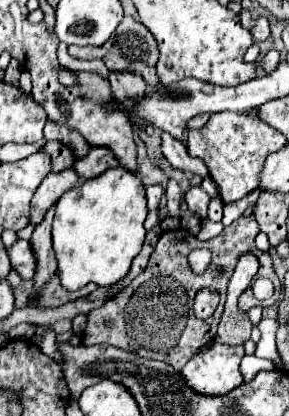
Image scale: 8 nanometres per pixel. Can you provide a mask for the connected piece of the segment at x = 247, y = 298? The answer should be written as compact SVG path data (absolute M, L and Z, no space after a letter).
M248 288L248 290L246 290L244 294L240 294L240 298L238 298L238 308L252 308L252 306L260 306L260 304L262 304L262 302L256 300L252 288Z

